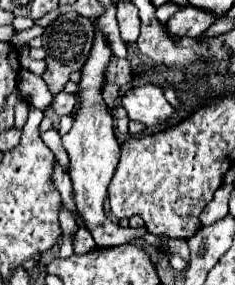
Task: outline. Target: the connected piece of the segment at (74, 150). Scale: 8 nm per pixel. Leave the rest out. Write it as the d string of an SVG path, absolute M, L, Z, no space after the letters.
M97 32L93 50L89 54L87 64L83 66L83 76L79 82L81 84L81 92L79 92L81 110L75 114L73 128L69 130L69 134L63 136L63 146L69 154L69 176L71 176L71 184L73 184L73 200L75 200L77 214L83 220L85 228L91 232L95 244L101 248L127 244L135 236L145 234L145 228L135 230L129 226L121 228L121 226L113 224L103 212L103 200L107 198L107 186L109 186L113 170L119 162L119 142L113 134L113 118L109 116L109 110L101 96L101 86L105 82L105 68L107 68L111 56L113 54L111 54L105 38Z

